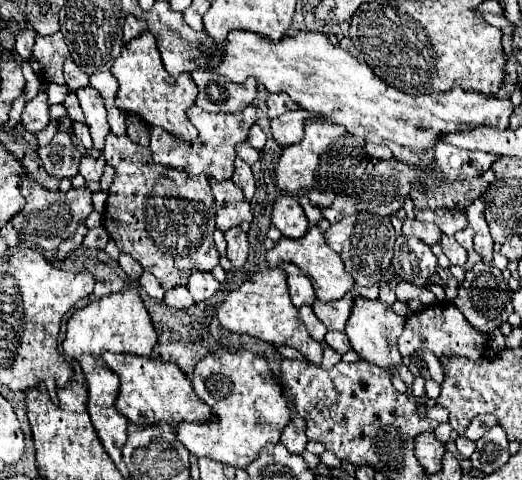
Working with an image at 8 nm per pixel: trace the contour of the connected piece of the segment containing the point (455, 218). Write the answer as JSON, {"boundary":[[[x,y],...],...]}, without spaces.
{"boundary":[[[424,208],[424,210],[414,210],[418,220],[426,220],[426,222],[434,222],[442,228],[442,232],[446,236],[454,236],[458,230],[464,230],[468,226],[464,212],[450,212],[446,208]]]}

